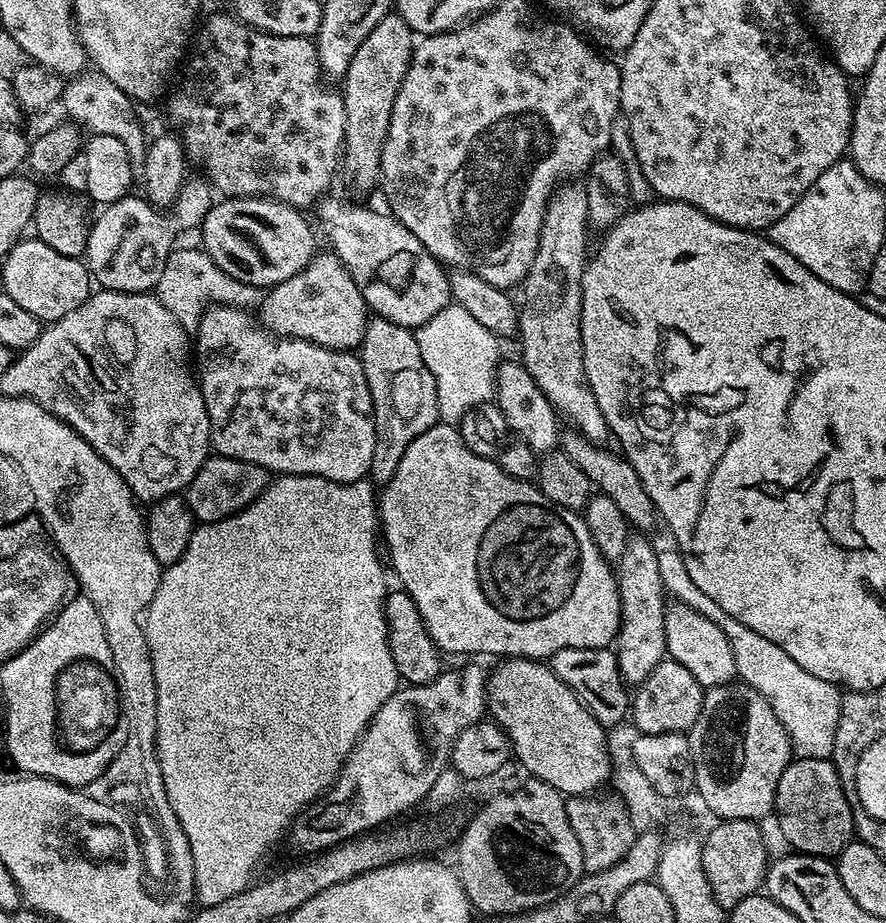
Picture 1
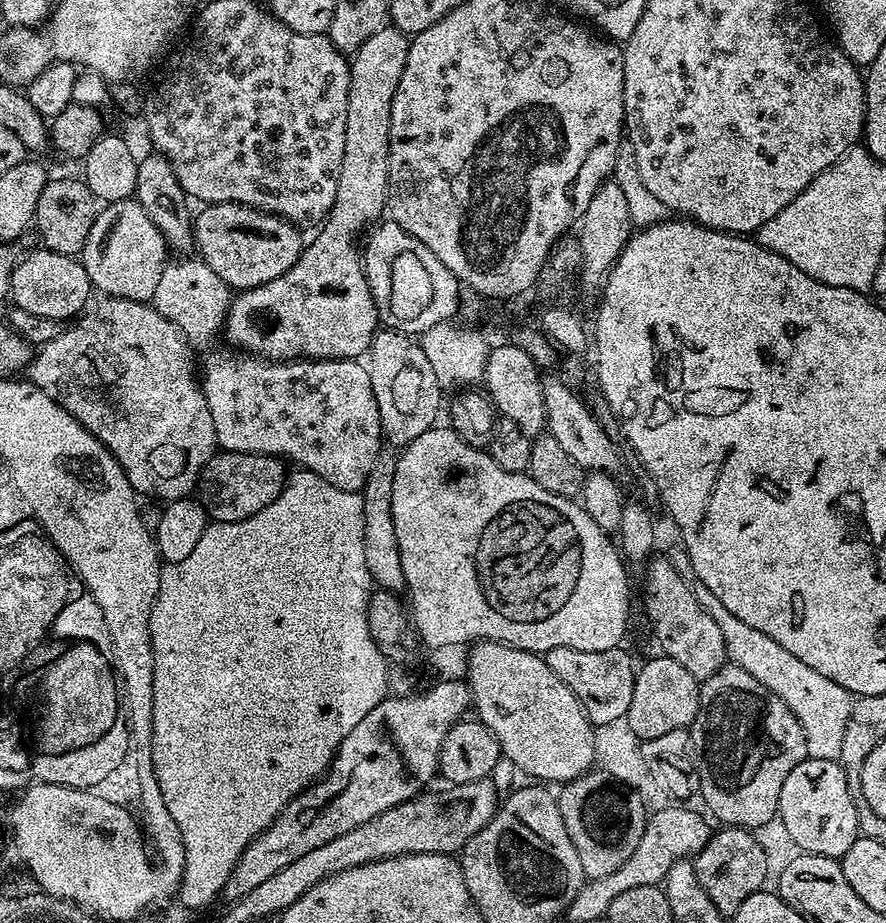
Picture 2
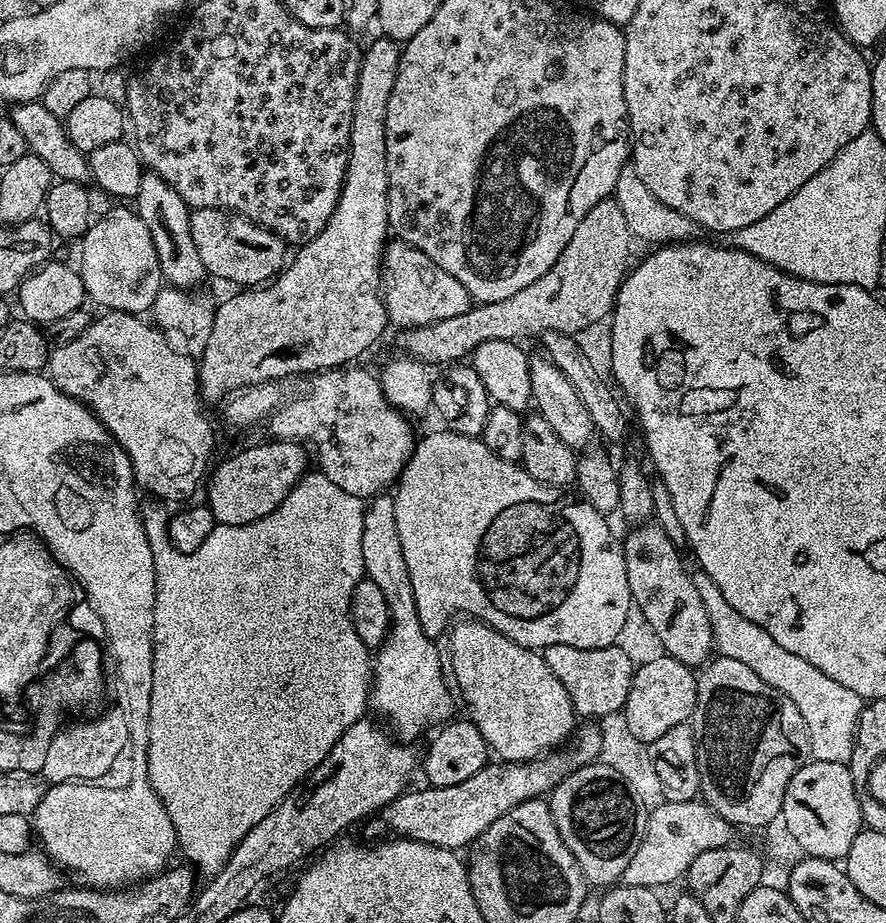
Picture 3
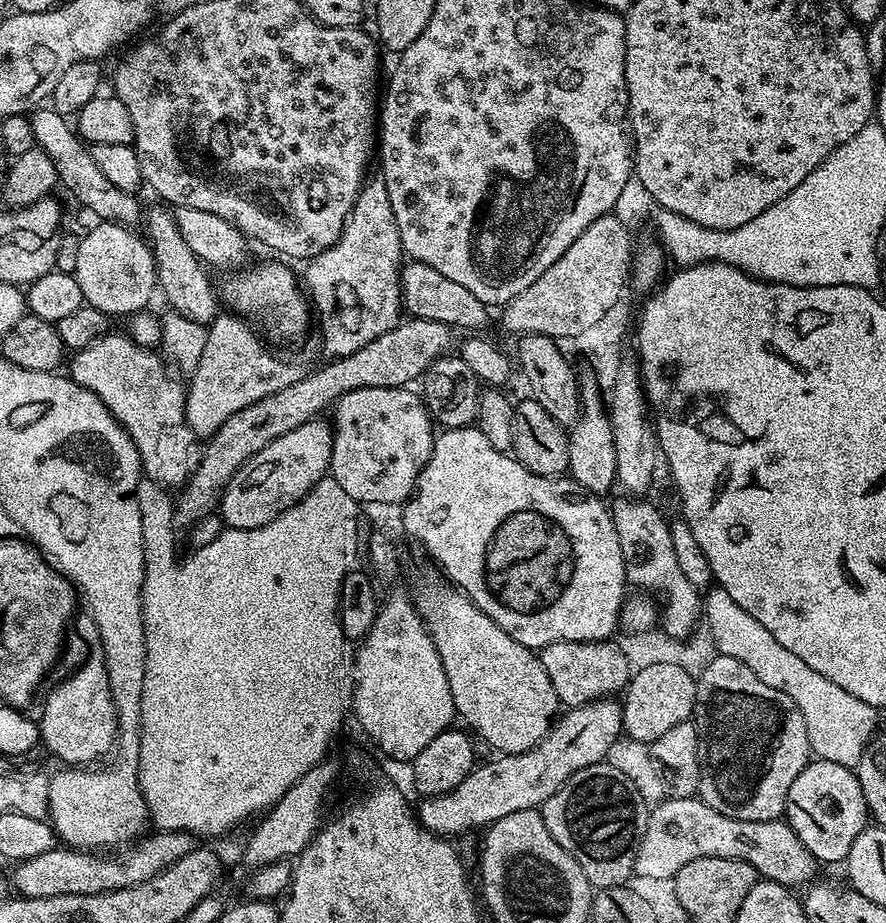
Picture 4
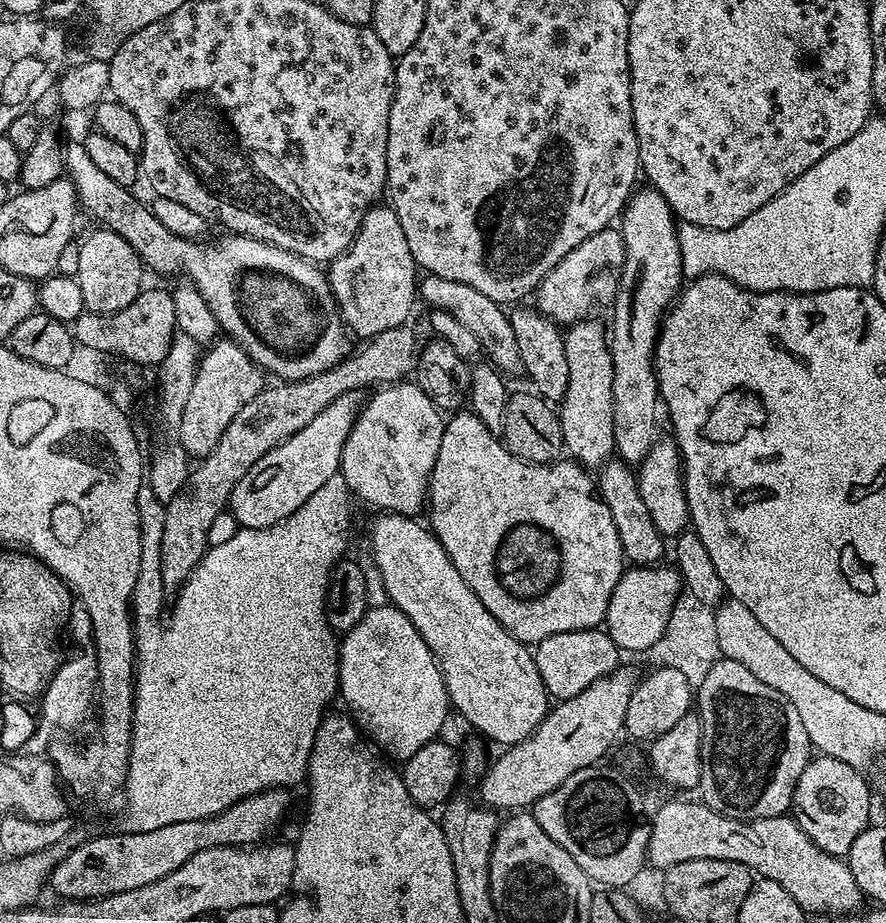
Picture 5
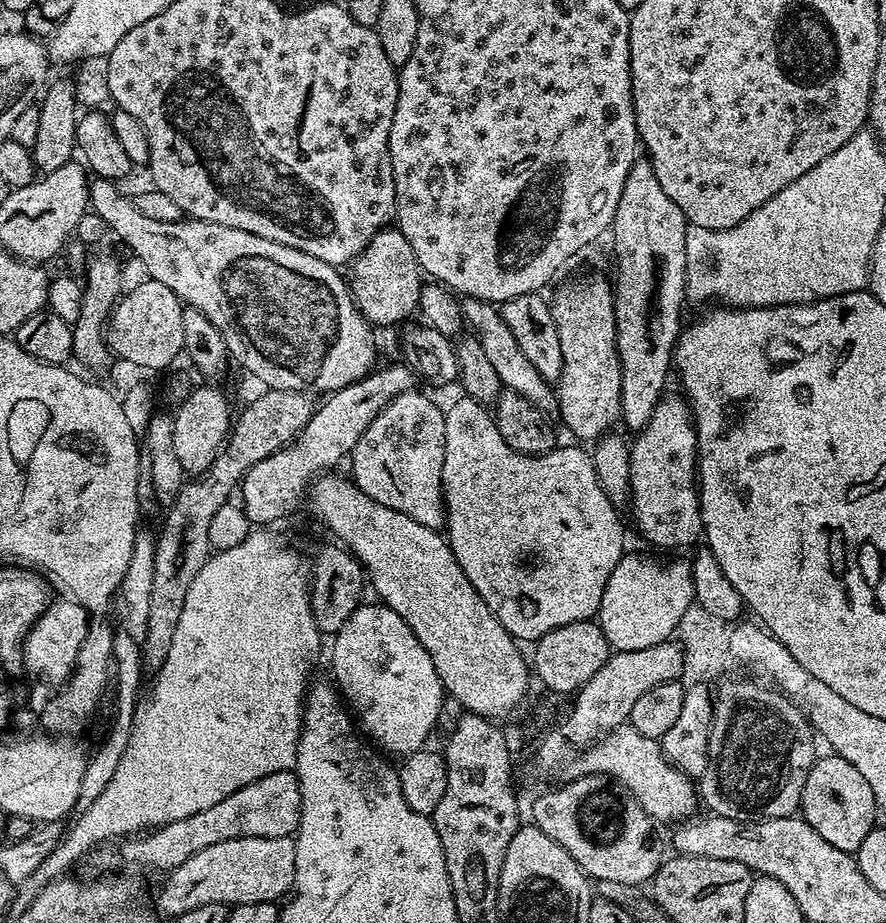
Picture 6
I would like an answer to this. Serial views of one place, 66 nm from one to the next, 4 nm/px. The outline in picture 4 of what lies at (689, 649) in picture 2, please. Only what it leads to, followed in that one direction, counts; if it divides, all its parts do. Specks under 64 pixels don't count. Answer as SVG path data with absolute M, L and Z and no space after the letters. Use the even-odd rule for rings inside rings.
M623 498L624 500L616 500L611 501L610 504L610 511L612 514L612 521L614 522L614 530L618 530L618 546L622 546L622 558L624 559L624 569L626 570L626 574L628 575L628 584L634 586L637 584L637 589L643 590L645 593L648 594L655 594L657 592L660 595L658 597L659 603L662 607L659 609L658 612L658 624L661 629L664 630L666 635L672 636L674 639L684 640L687 639L692 633L692 627L696 624L697 620L701 617L702 614L702 596L701 593L698 591L697 588L694 586L690 586L690 582L686 582L686 574L682 574L682 570L678 567L678 558L674 554L674 542L670 539L670 534L672 533L672 526L671 523L666 519L664 521L664 516L662 513L659 512L658 509L655 508L652 504L647 504L649 501L644 498Z

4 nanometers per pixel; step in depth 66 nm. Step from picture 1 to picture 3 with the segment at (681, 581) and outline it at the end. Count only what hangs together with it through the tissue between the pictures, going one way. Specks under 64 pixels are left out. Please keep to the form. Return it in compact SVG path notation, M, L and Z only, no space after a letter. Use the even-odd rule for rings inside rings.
M693 571L691 578L698 594L702 594L702 606L706 606L706 614L710 618L715 651L721 656L738 658L738 662L750 666L750 670L754 670L762 682L774 686L774 690L786 694L786 698L798 706L798 714L802 714L802 722L806 722L811 759L847 764L852 756L856 723L865 700L854 694L854 690L834 682L834 678L826 678L826 674L810 666L806 658L798 658L798 654L790 654L790 650L778 646L778 642L774 642L774 638L770 638L762 626L754 626L750 618L742 618L742 614L738 614L738 610L734 610L734 606L722 598L722 590L714 586L706 573Z

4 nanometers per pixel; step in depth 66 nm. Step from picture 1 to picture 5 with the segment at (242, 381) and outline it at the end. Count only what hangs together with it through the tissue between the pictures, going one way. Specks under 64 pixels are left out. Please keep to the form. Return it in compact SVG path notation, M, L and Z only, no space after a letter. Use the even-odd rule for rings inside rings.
M397 382L373 391L361 407L360 415L357 416L342 450L339 475L343 476L349 493L355 499L357 496L358 499L380 508L376 510L415 517L416 511L419 508L421 511L428 499L428 477L432 475L434 462L438 458L438 446L442 446L445 423L441 409L437 408L435 402L415 382Z

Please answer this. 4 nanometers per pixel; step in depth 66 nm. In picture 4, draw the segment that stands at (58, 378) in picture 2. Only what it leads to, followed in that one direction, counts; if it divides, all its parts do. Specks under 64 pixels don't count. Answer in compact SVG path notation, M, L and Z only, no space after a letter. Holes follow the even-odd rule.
M127 334L112 335L99 336L94 343L79 349L73 355L76 357L72 360L70 379L78 386L98 394L106 410L110 410L110 414L128 431L140 455L140 466L147 479L149 476L154 483L165 484L168 488L174 487L173 489L183 486L196 471L202 451L201 441L192 433L184 417L185 385L182 380L180 384L179 375L172 376L173 369L165 363L159 351L143 348Z

